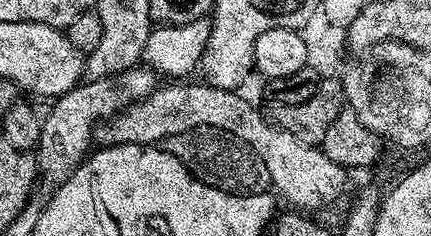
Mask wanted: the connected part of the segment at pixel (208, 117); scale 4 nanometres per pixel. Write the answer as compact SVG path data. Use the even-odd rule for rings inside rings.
M164 84L144 98L121 111L99 127L98 138L105 147L120 146L138 142L160 144L165 138L178 136L182 132L209 126L224 130L239 142L244 142L266 164L275 193L293 202L293 207L306 212L314 212L319 206L332 202L344 190L346 171L343 166L334 164L324 151L307 146L293 134L280 129L279 125L267 122L246 99L236 90L223 90L217 86L182 86L186 84Z

